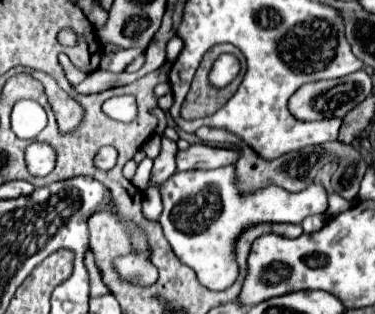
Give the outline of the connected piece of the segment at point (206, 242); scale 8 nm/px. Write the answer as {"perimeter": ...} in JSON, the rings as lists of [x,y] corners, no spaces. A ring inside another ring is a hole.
{"perimeter":[[[221,167],[213,171],[177,171],[159,187],[163,199],[159,223],[169,245],[197,273],[199,283],[213,291],[225,291],[237,281],[235,243],[249,227],[259,223],[301,223],[309,215],[325,213],[328,207],[327,193],[319,184],[312,183],[299,193],[271,185],[253,195],[239,195],[233,181],[235,167]]]}

